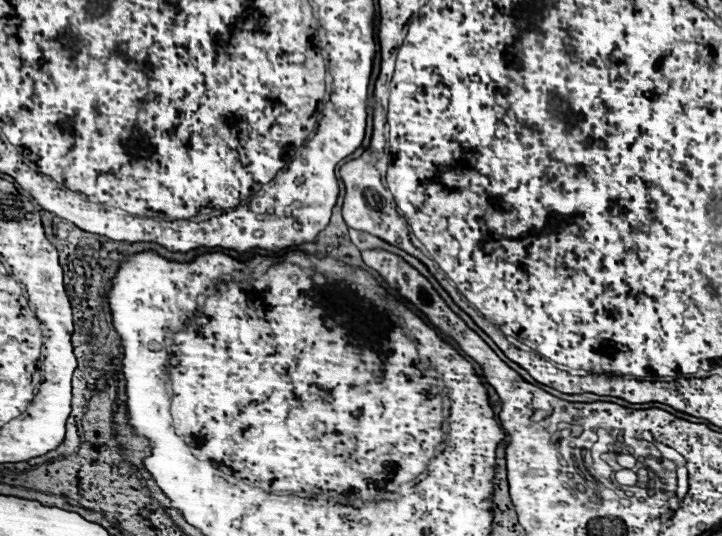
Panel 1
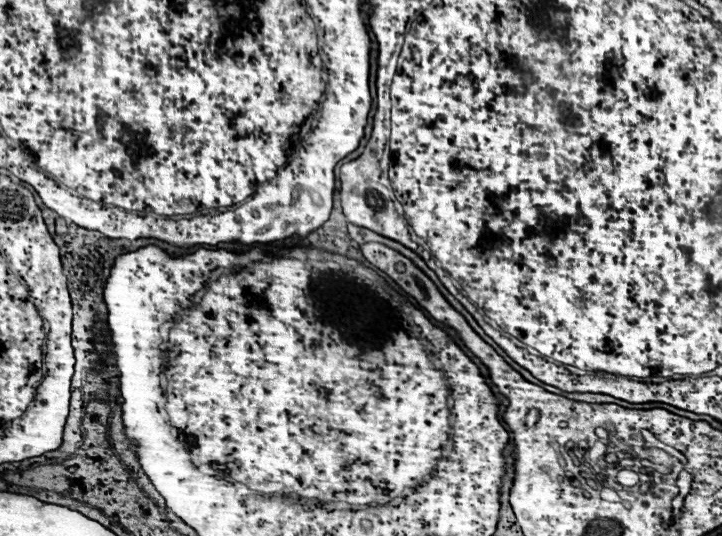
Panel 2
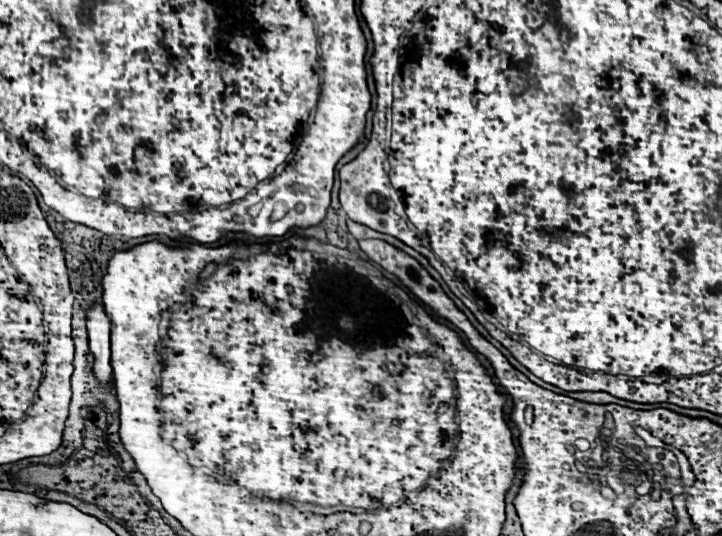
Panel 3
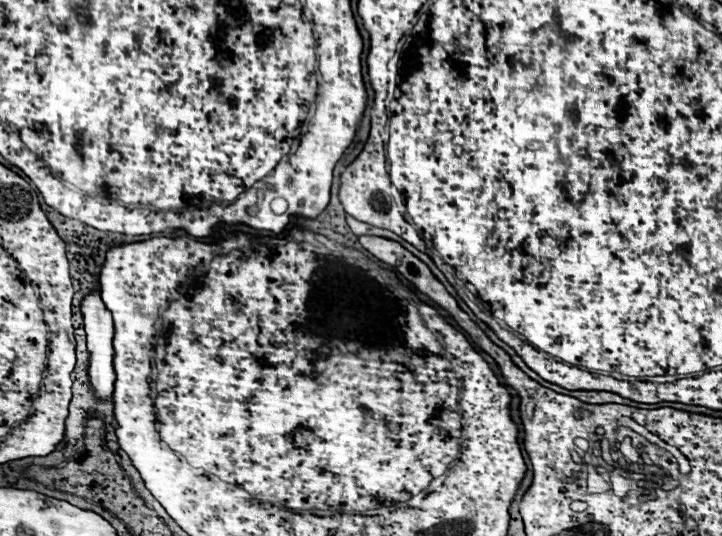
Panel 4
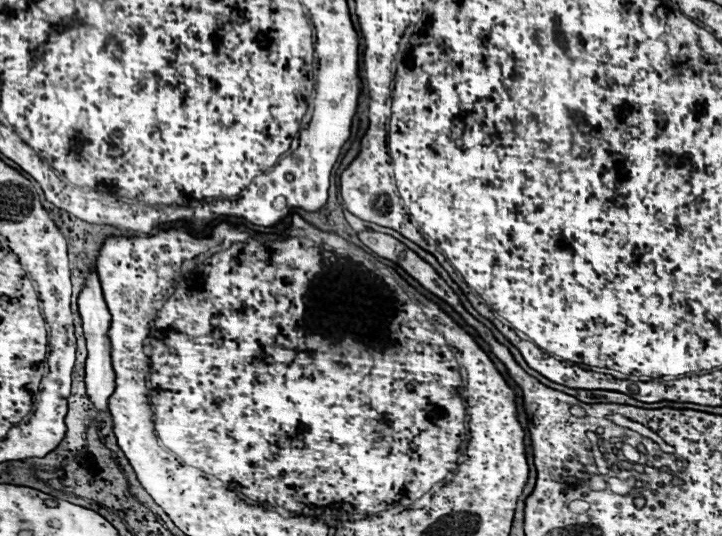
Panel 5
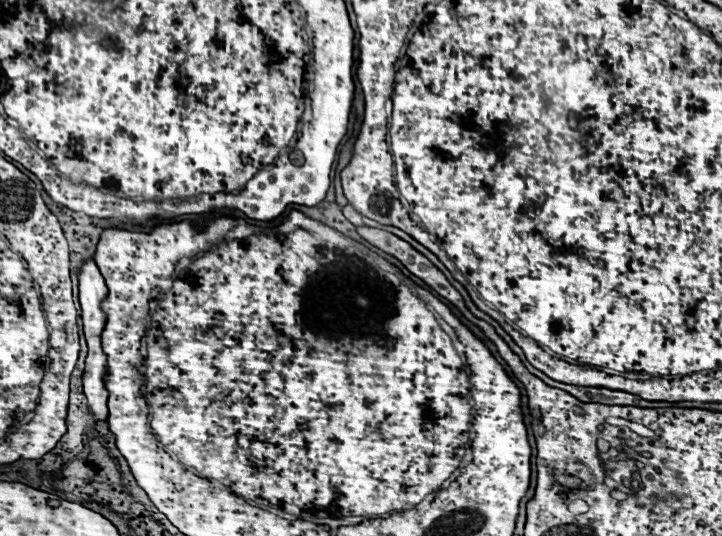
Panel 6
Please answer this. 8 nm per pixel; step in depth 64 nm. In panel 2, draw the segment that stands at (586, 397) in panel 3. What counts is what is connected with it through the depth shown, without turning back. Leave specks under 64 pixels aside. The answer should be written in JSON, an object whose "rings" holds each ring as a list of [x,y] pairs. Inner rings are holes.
{"rings":[[[578,394],[578,402],[590,402],[590,404],[620,404],[620,400],[604,396],[604,394]]]}

